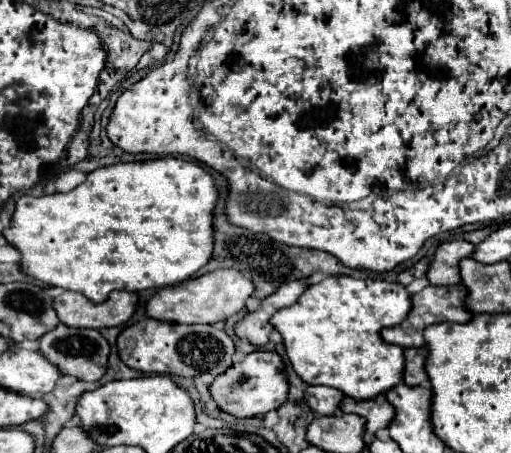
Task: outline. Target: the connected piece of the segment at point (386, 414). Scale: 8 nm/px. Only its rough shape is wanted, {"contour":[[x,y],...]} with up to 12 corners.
{"contour":[[385,395],[355,401],[343,397],[339,409],[367,421],[365,437],[387,427],[395,411]]}

